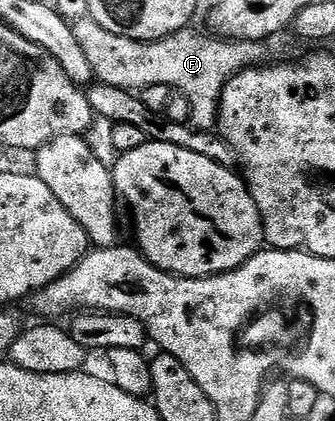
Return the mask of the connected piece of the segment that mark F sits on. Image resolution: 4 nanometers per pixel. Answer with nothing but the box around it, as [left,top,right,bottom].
[73,19,267,131]

